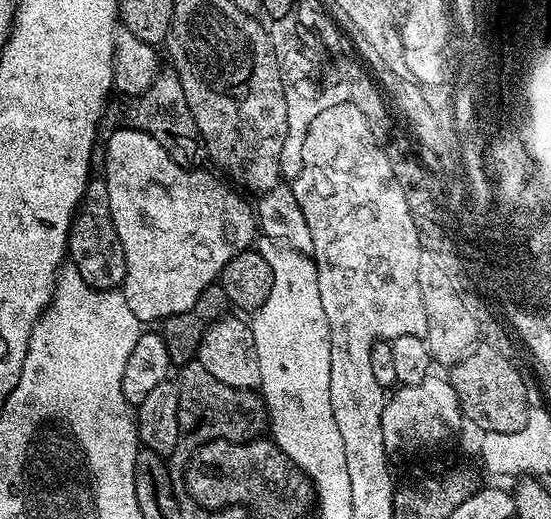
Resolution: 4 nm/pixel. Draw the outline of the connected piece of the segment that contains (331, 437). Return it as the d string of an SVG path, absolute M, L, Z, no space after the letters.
M269 239L262 240L262 242L262 245L259 245L259 252L263 255L263 259L269 261L269 266L273 272L273 282L267 303L263 303L263 307L259 307L256 313L252 314L251 328L259 355L259 375L261 376L259 392L267 410L268 424L271 426L271 440L280 447L283 455L287 455L287 459L295 462L303 470L306 477L313 482L315 489L325 489L325 493L345 493L345 489L341 489L341 485L345 485L345 481L341 481L341 477L345 477L347 471L347 455L343 455L343 439L339 436L339 427L335 427L335 415L331 411L331 343L329 342L327 315L323 315L323 302L319 300L317 266L313 264L312 256L300 253L298 249L288 248Z

